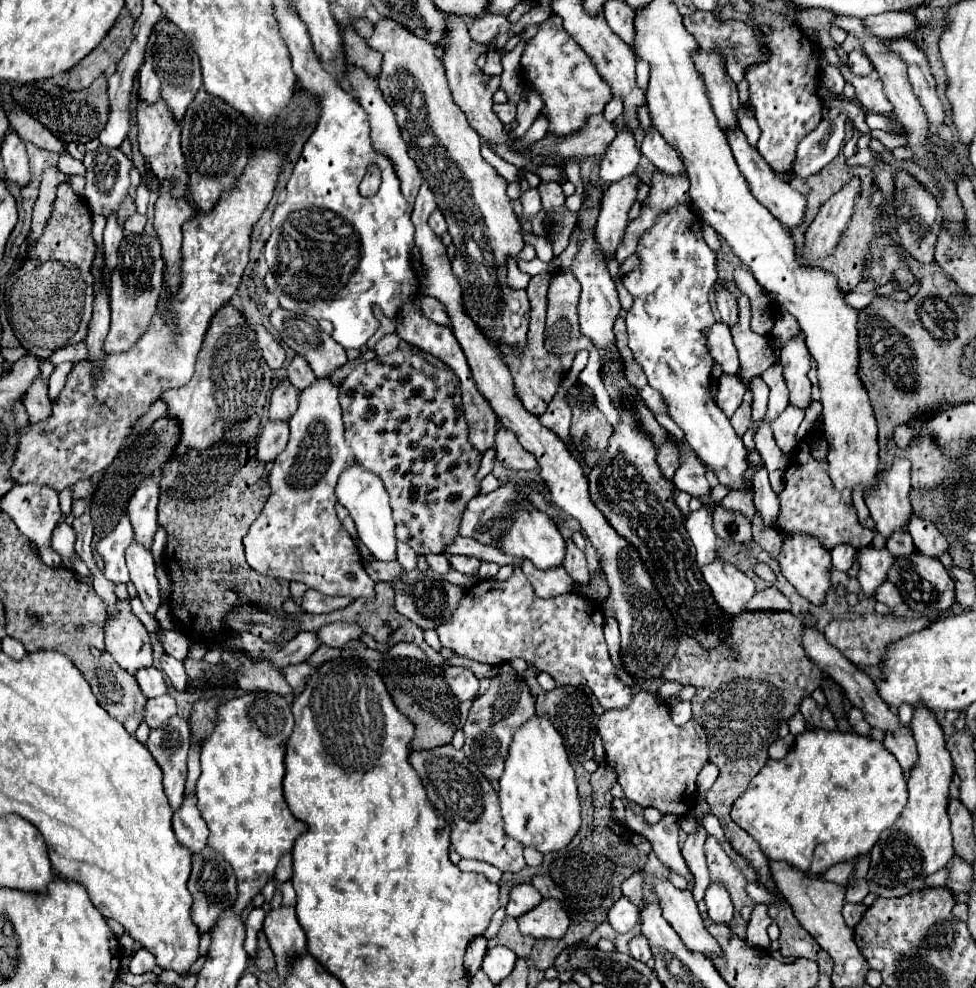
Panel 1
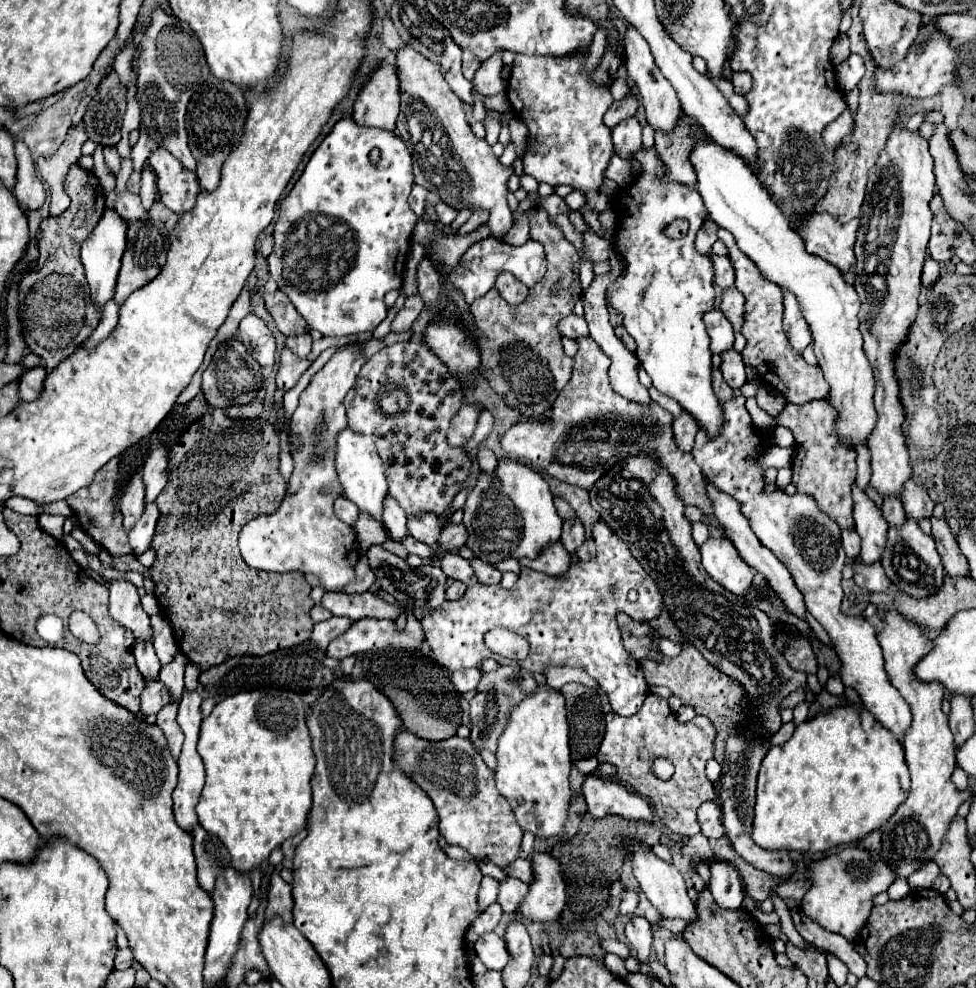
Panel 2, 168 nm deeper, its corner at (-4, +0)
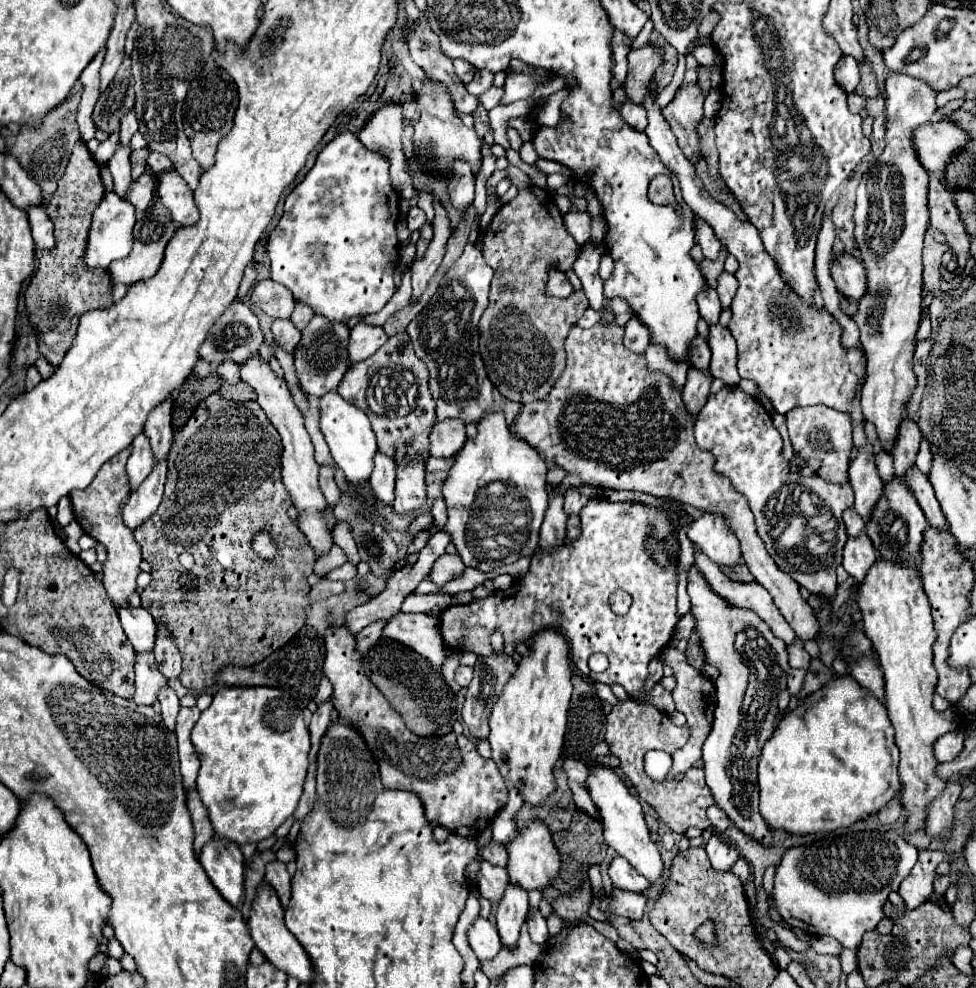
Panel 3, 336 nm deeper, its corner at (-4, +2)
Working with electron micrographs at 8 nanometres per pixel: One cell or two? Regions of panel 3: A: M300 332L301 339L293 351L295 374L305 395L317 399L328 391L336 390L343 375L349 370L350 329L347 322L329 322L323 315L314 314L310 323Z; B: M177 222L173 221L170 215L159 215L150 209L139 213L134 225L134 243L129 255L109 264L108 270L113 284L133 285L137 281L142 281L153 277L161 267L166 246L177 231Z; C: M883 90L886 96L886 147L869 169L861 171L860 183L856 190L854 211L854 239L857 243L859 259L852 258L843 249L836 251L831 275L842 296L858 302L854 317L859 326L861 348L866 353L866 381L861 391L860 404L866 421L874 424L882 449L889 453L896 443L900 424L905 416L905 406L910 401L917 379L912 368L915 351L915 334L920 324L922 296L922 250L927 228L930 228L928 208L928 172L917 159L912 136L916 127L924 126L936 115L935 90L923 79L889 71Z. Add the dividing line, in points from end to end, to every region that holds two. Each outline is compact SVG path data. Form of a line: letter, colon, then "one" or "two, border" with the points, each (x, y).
A: one
B: one
C: two, border (859, 258), (864, 266), (867, 281), (866, 292), (860, 302)

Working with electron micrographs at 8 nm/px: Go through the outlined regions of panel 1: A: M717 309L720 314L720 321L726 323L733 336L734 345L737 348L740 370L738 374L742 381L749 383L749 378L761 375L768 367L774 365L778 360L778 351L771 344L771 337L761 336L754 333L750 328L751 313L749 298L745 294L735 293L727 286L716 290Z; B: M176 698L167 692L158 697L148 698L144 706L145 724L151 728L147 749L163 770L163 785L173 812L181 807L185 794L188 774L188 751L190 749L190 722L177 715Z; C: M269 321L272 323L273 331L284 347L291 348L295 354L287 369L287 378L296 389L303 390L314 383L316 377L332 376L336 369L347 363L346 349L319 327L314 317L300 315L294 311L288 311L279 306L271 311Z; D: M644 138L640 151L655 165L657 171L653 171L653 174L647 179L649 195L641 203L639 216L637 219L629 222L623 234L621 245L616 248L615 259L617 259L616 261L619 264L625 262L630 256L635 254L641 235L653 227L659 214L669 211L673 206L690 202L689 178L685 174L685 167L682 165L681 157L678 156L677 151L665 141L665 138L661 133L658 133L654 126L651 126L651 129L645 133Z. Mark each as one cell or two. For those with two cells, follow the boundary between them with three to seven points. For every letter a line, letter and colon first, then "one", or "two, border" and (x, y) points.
A: two, border (737, 293), (735, 296), (737, 320), (730, 328)
B: two, border (176, 714), (172, 714), (164, 723), (151, 728)
C: two, border (295, 354), (302, 356), (306, 360), (306, 363), (316, 376)
D: two, border (657, 170), (660, 169), (669, 174), (684, 174)

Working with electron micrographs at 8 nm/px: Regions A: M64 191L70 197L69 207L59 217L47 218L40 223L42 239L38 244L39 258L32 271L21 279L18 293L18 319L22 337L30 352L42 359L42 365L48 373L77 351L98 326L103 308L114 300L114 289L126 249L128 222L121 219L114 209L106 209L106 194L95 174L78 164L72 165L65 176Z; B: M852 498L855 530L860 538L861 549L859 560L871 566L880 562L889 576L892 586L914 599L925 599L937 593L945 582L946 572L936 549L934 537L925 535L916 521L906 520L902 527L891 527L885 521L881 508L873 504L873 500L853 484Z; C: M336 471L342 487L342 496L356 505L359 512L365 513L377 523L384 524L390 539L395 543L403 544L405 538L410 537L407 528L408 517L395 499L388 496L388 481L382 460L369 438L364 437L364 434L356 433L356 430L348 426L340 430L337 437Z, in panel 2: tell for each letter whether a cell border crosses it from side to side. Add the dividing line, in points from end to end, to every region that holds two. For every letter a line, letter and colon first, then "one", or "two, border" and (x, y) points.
A: two, border (106, 209), (101, 214), (92, 232), (81, 244), (79, 252), (90, 299), (100, 312)
B: two, border (890, 526), (885, 533), (885, 546), (881, 553), (880, 562)
C: two, border (387, 495), (383, 505), (384, 523)

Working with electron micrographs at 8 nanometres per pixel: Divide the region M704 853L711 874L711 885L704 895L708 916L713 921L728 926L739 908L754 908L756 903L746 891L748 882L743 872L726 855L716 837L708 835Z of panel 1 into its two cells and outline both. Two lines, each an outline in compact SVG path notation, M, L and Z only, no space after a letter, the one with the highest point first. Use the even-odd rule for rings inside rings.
M708 835L704 844L704 853L708 871L711 874L710 883L723 885L729 891L735 910L738 911L743 906L754 908L756 903L746 891L748 882L743 872L726 855L721 844L716 841L716 837Z
M711 883L705 891L704 901L707 904L708 916L713 921L728 926L737 911L733 906L729 891L723 885Z

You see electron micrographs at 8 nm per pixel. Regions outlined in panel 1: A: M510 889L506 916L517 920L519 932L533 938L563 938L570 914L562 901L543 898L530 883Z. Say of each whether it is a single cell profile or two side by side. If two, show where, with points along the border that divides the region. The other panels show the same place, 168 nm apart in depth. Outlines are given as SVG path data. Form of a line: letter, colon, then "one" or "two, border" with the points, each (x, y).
A: two, border (544, 898), (530, 908), (516, 919)

